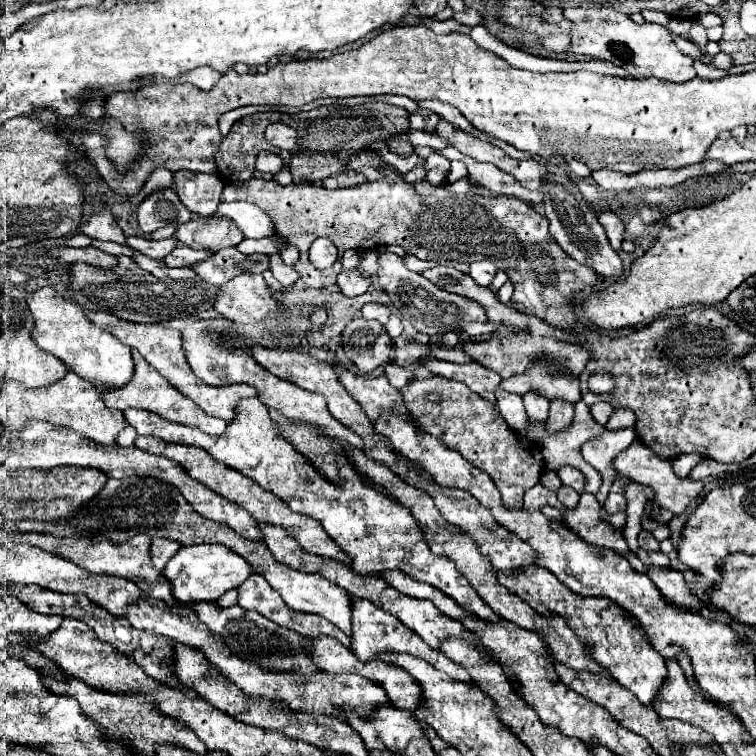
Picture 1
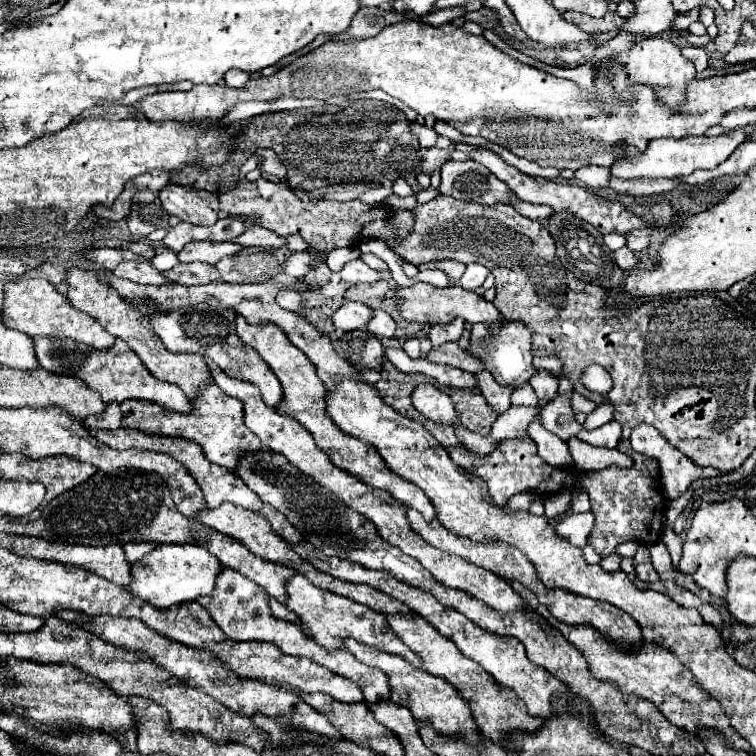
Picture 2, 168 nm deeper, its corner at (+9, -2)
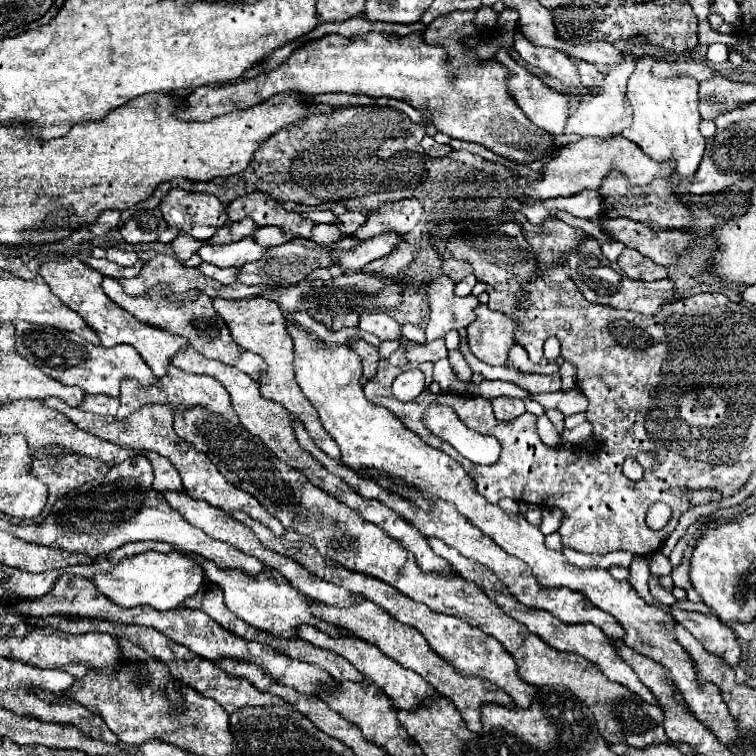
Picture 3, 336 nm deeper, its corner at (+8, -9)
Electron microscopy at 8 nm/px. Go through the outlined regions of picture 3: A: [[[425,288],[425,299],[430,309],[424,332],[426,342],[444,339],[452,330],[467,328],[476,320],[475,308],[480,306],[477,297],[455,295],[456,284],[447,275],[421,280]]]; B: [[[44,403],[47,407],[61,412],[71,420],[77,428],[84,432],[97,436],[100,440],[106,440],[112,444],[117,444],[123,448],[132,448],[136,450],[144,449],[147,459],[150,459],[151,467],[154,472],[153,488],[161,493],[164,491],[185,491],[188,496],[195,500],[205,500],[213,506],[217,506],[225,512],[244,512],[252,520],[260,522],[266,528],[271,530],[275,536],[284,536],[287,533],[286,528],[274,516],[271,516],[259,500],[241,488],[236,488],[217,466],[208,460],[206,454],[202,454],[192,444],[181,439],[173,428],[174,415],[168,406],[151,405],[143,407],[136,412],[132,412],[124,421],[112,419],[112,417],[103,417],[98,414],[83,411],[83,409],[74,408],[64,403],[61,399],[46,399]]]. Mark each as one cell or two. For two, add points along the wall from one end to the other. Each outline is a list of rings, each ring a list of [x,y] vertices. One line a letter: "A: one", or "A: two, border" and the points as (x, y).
A: one
B: two, border (145, 452), (150, 450), (166, 457), (178, 472), (184, 490)

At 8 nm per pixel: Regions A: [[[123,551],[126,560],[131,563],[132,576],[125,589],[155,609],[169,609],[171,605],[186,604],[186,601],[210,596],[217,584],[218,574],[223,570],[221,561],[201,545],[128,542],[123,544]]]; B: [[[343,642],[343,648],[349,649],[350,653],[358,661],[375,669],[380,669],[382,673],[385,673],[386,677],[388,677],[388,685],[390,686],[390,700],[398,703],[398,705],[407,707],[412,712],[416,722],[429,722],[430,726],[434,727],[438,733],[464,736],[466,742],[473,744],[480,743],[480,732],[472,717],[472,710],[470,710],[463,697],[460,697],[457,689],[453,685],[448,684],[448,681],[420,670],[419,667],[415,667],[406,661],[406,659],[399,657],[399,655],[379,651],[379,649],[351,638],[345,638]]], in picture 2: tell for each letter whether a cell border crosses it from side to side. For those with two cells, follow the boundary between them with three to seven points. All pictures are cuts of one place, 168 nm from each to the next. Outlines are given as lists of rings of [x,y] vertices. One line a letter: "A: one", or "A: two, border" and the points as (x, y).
A: two, border (156, 545), (143, 556), (131, 564)
B: one

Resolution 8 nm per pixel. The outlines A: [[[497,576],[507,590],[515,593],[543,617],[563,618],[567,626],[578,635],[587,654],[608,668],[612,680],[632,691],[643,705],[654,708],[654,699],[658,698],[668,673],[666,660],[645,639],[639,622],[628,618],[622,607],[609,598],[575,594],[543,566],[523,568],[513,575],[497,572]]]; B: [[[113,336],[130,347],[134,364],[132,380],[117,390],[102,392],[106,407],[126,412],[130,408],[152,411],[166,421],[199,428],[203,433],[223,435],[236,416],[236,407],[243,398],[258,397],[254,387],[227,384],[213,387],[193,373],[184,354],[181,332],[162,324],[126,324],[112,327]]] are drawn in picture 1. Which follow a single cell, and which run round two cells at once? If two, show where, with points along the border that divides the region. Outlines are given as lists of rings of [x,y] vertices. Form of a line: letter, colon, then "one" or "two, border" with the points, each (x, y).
A: one
B: two, border (132, 350), (135, 349), (172, 386), (188, 396), (204, 412), (222, 418), (227, 424)

